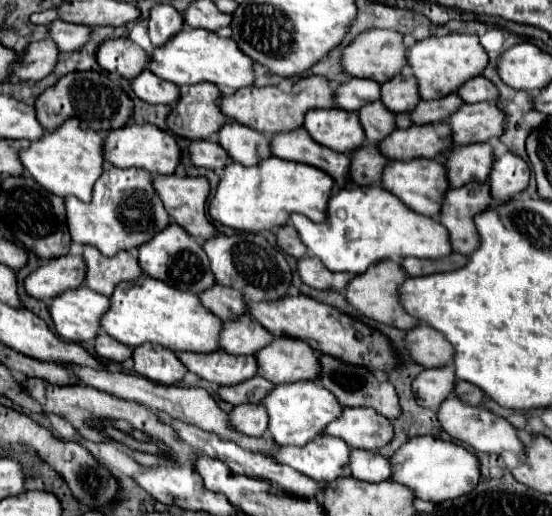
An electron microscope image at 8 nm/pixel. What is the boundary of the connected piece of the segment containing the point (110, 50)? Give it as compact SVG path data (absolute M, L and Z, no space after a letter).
M112 39L112 41L104 41L96 53L98 65L112 73L118 71L124 79L134 79L136 75L140 75L150 59L148 53L142 51L136 43L132 43L130 39Z

